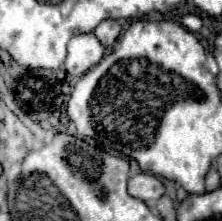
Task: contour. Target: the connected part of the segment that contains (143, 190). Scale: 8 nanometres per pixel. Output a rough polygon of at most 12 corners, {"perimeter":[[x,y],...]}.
{"perimeter":[[138,173],[128,181],[128,193],[156,201],[164,185],[156,175]]}

